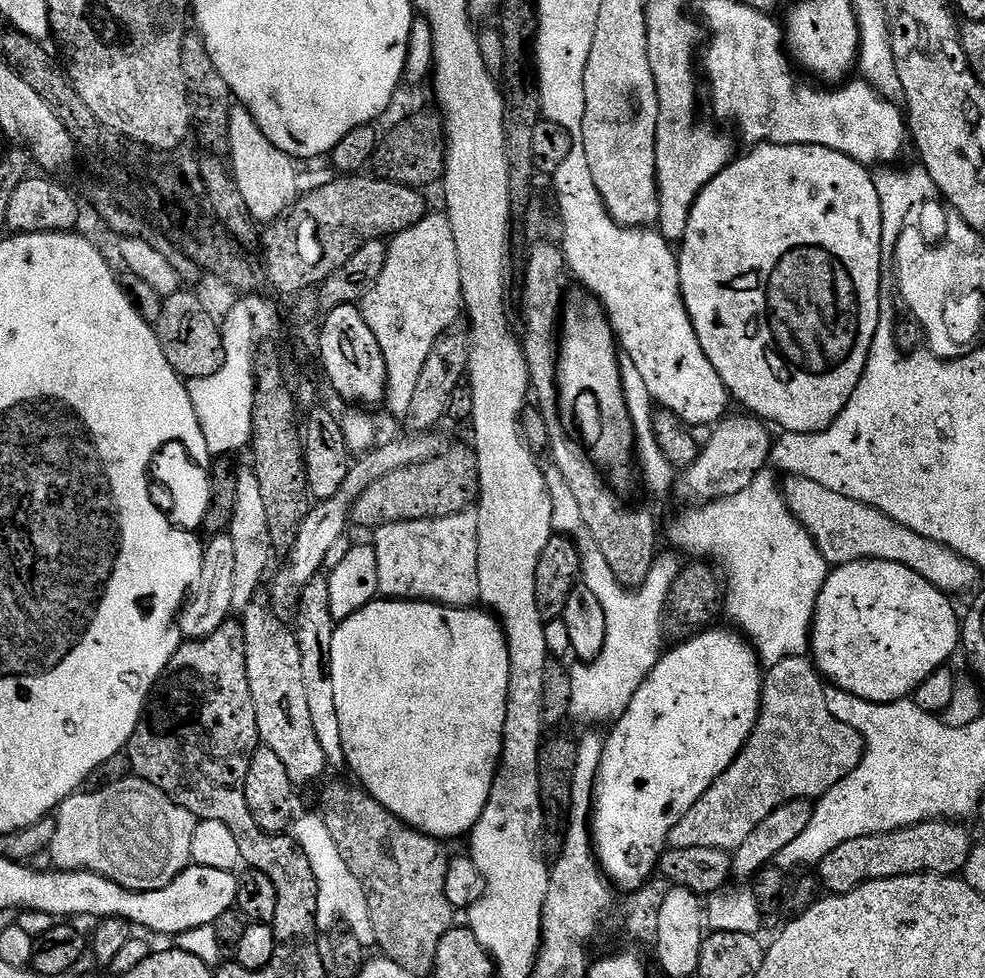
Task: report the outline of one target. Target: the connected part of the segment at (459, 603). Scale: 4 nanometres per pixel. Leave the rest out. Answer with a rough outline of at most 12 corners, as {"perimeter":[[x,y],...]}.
{"perimeter":[[478,514],[375,529],[379,595],[479,601]]}

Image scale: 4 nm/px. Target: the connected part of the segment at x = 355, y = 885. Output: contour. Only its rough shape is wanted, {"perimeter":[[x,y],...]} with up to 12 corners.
{"perimeter":[[323,815],[290,835],[314,870],[316,927],[375,945],[370,906]]}

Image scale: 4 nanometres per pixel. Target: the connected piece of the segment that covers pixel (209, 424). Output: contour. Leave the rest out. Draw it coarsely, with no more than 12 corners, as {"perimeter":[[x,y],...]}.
{"perimeter":[[256,358],[187,381],[213,457],[252,443]]}

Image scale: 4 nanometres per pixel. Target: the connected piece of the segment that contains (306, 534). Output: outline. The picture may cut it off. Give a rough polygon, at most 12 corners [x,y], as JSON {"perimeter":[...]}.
{"perimeter":[[432,434],[353,459],[334,498],[309,507],[273,580],[291,613],[350,528],[352,504],[376,480],[441,451]]}

